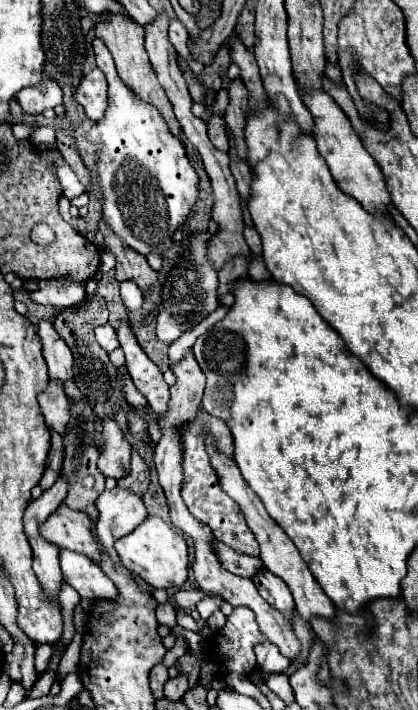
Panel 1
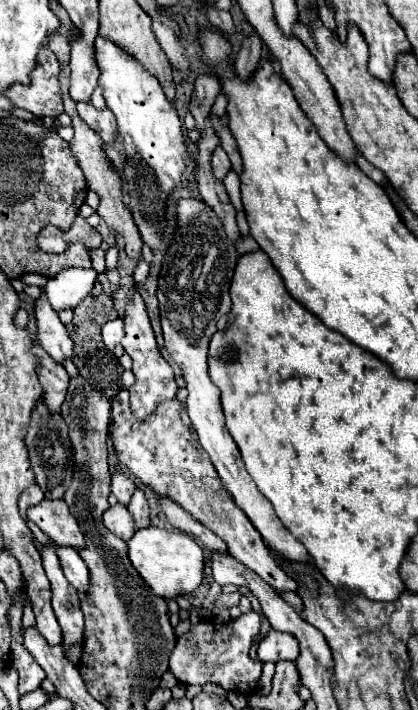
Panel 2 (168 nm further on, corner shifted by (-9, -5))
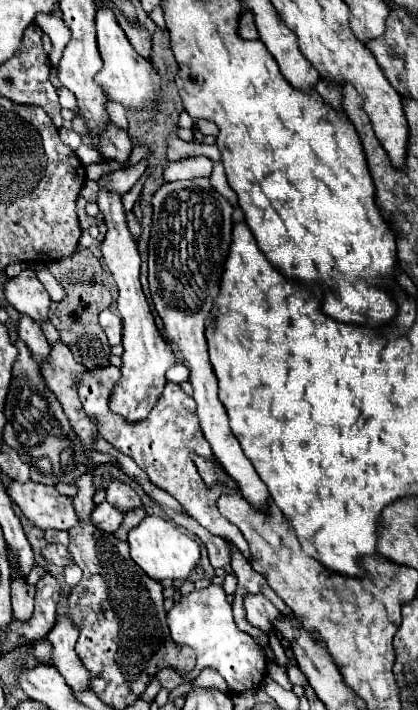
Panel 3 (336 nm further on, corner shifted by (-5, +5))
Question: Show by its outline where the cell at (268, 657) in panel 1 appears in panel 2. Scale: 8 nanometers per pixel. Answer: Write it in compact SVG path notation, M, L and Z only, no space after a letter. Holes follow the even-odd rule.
M270 630L266 638L258 644L258 658L262 662L280 662L298 658L298 640L288 632Z

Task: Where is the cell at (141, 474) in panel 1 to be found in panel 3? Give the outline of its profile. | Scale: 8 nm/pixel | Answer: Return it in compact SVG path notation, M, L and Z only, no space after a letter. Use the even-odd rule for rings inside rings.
M140 506L138 510L130 510L130 512L124 516L124 522L122 522L120 530L116 530L116 538L120 538L120 540L126 540L126 534L128 534L128 530L132 530L134 526L138 526L138 522L140 522L140 520L144 520L144 516L146 516L146 512L144 512L144 506Z

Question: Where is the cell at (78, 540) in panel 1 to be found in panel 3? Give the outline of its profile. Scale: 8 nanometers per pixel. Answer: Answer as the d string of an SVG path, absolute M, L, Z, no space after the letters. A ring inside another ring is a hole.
M12 482L8 486L8 494L20 506L24 516L42 530L70 530L80 522L72 502L54 486L36 482Z

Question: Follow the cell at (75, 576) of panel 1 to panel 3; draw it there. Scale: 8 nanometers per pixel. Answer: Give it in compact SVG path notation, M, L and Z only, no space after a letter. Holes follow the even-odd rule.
M48 544L48 546L42 550L42 556L44 556L48 562L52 562L52 564L56 564L56 566L62 566L62 568L74 564L68 548L62 546L62 544Z

